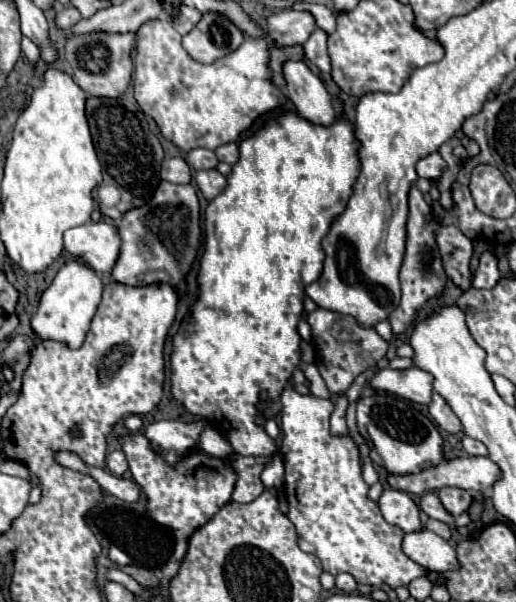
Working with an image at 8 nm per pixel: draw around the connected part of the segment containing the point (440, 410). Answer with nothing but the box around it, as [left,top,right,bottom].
[429,392,461,434]

